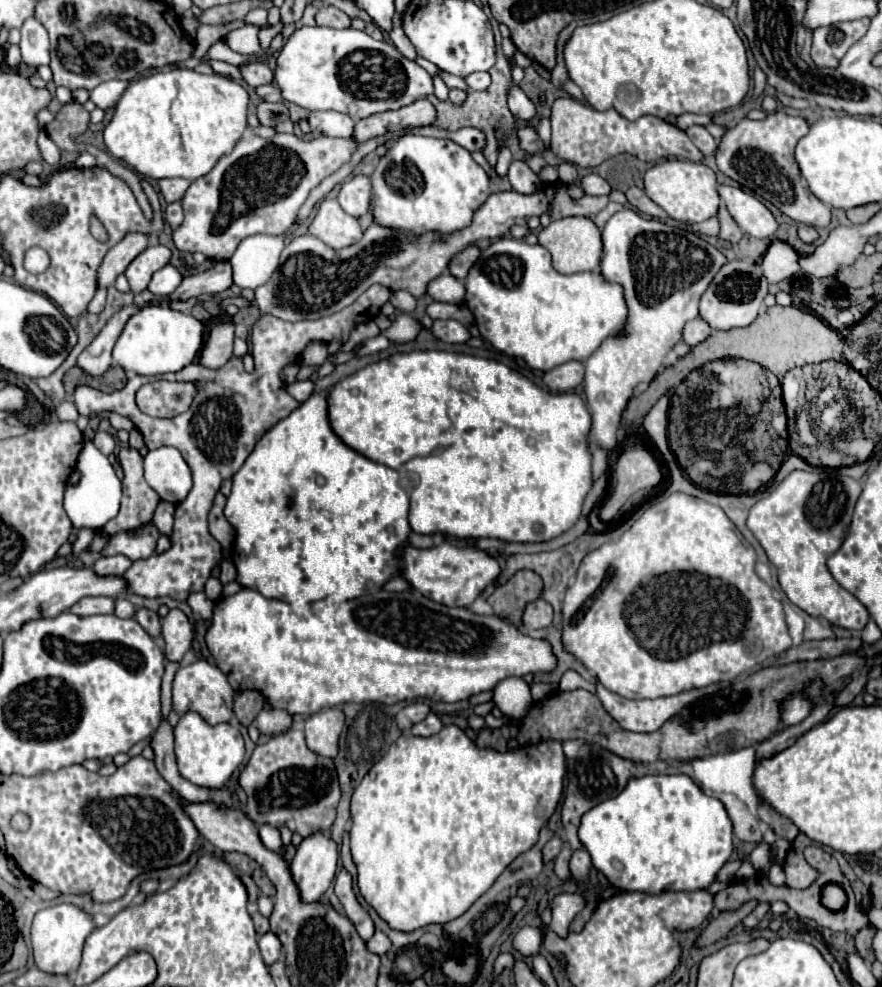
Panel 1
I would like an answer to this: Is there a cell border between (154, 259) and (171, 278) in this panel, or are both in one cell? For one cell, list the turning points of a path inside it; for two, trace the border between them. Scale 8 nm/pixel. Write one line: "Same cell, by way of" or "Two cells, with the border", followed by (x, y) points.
Two cells, with the border (147, 289), (153, 274), (173, 262)

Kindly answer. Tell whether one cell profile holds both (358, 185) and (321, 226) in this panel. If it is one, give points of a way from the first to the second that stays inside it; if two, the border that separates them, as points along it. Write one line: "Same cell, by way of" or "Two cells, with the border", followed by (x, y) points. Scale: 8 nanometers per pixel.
Two cells, with the border (336, 196), (343, 210), (347, 214), (359, 219)

